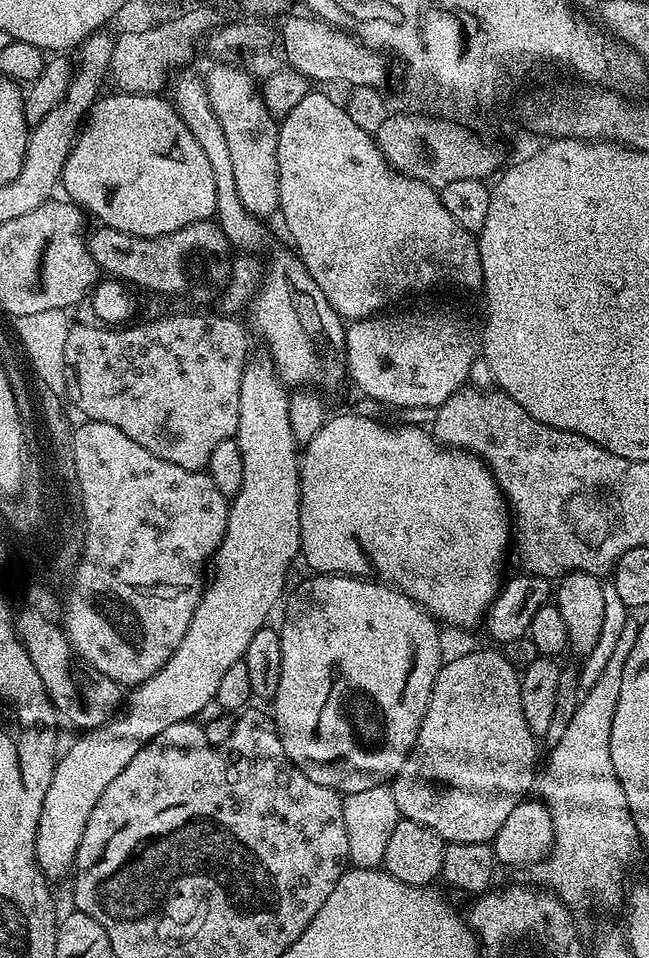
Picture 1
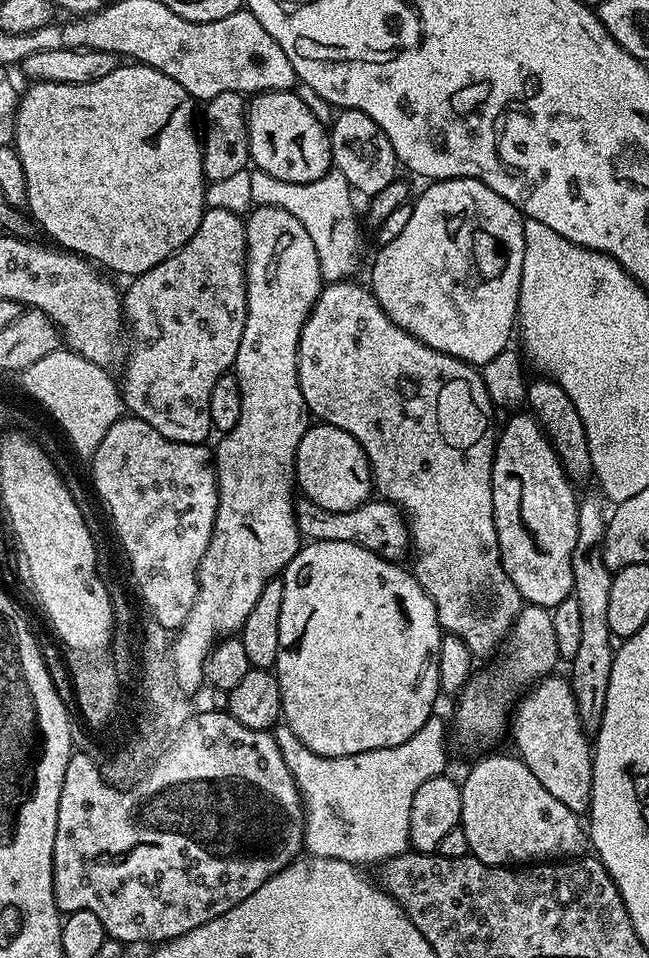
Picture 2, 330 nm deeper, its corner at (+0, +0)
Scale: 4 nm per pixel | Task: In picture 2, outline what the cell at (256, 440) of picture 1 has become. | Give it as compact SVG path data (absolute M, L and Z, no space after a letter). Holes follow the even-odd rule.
M256 206L251 210L253 212L247 213L244 226L246 230L246 246L248 247L248 258L244 262L246 266L246 294L248 295L248 301L246 302L246 330L242 330L242 342L238 346L238 354L234 365L234 375L242 394L242 414L238 414L238 426L234 426L234 430L221 435L219 437L220 445L215 445L214 448L216 485L220 493L218 494L218 510L214 518L210 546L206 546L206 554L202 556L202 562L198 570L198 582L200 583L198 586L198 598L195 599L194 606L191 607L186 622L175 633L174 639L171 641L171 658L172 664L176 667L176 682L180 686L180 691L185 694L192 694L192 691L198 689L200 684L203 685L206 674L204 665L212 648L215 647L215 644L220 639L229 637L239 631L247 615L254 610L254 605L258 602L258 597L261 596L262 590L266 590L266 582L277 579L283 573L285 566L296 557L297 552L302 547L302 537L296 526L296 506L294 495L292 496L292 488L294 492L298 442L302 442L302 434L306 434L309 430L310 413L304 404L302 390L298 386L298 342L300 341L304 323L308 315L312 313L316 299L320 296L322 281L318 270L318 253L314 250L314 242L310 242L310 234L306 234L305 228L302 227L302 222L298 222L298 218L294 218L294 214L286 214L286 210L267 206Z

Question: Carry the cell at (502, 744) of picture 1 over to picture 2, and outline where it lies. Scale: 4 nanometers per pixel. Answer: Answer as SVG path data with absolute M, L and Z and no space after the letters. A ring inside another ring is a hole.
M525 603L499 656L500 661L493 668L488 668L485 672L477 671L469 679L463 692L459 693L456 728L468 740L474 739L475 736L485 736L488 740L498 739L500 731L503 728L505 731L510 724L510 713L514 708L512 691L515 688L524 690L535 685L555 669L552 667L555 666L556 660L561 659L561 655L554 642L554 618L551 611L537 604Z

